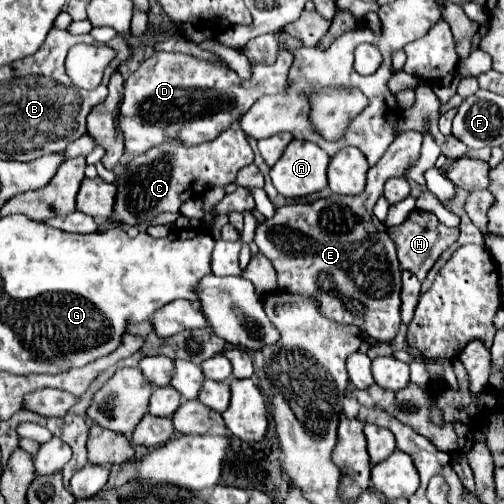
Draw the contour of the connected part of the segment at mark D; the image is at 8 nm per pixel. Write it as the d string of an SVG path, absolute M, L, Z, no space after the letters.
M280 50L274 64L254 64L252 78L240 80L236 72L224 64L212 64L184 54L152 52L124 82L118 122L126 138L126 160L170 138L184 140L186 144L214 140L232 120L240 120L260 96L286 92L290 64L292 54Z

